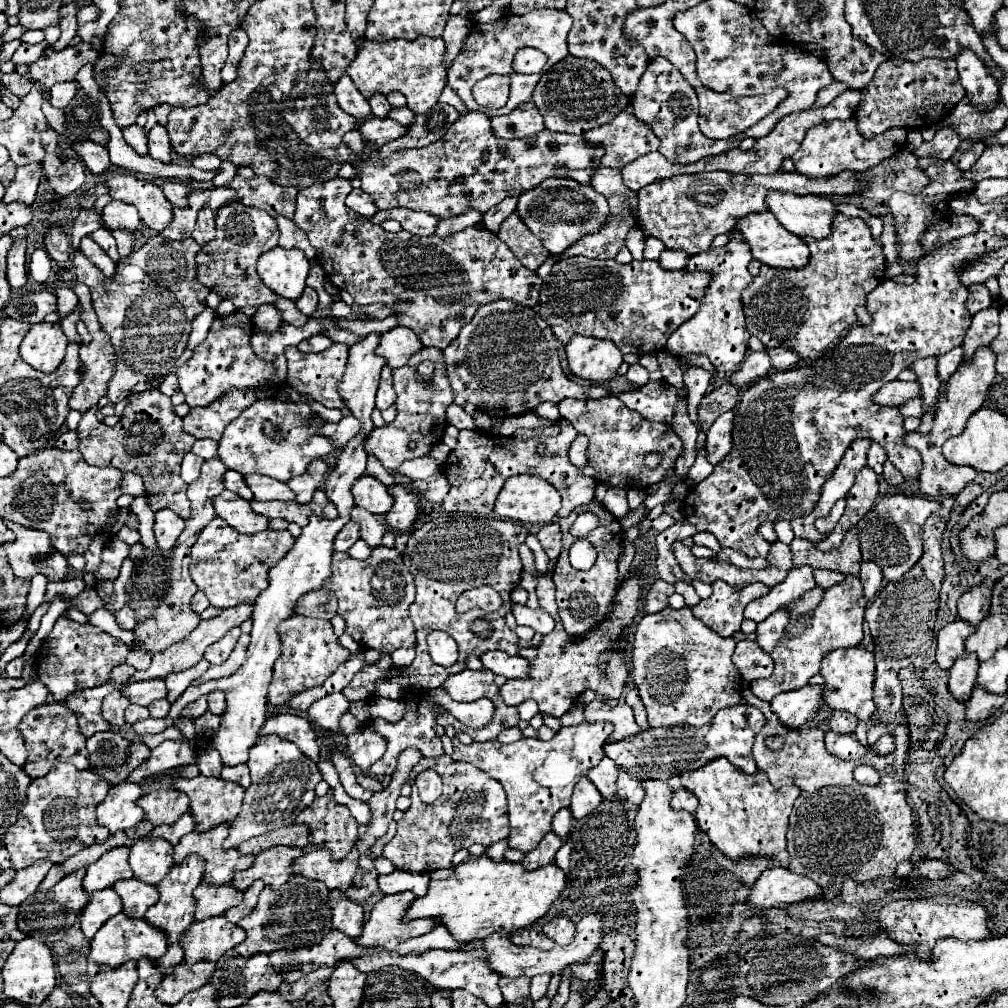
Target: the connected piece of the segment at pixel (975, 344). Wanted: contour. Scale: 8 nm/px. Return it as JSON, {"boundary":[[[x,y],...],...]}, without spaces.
{"boundary":[[[990,307],[990,309],[978,311],[972,317],[972,325],[962,343],[962,349],[964,349],[962,361],[972,361],[972,355],[976,353],[976,349],[988,347],[992,339],[996,339],[996,335],[998,335],[998,309]]]}

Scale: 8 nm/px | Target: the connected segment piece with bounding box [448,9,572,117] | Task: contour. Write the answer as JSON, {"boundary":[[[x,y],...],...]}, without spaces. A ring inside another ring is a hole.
{"boundary":[[[536,9],[536,11],[530,11],[530,13],[522,15],[522,17],[518,17],[518,15],[508,15],[508,17],[500,19],[498,23],[492,23],[492,25],[474,25],[472,31],[470,31],[470,35],[468,35],[468,39],[466,39],[466,43],[464,43],[464,47],[462,47],[462,51],[460,51],[460,55],[458,55],[458,57],[454,59],[454,63],[448,67],[448,85],[458,93],[458,97],[466,103],[468,109],[472,109],[472,111],[480,111],[480,113],[486,113],[488,117],[494,117],[494,115],[508,115],[508,113],[514,111],[518,105],[528,103],[528,101],[532,99],[532,91],[534,91],[536,83],[540,81],[540,77],[544,75],[544,71],[548,71],[554,63],[558,63],[560,59],[564,59],[564,57],[568,55],[566,35],[568,35],[570,27],[572,27],[572,17],[570,17],[568,13],[564,13],[564,11],[554,11],[554,9]],[[522,47],[540,49],[542,53],[548,55],[550,65],[546,65],[544,71],[538,73],[538,75],[520,75],[520,73],[514,73],[514,69],[512,69],[514,55],[516,55],[516,51],[522,49]],[[492,73],[510,75],[510,89],[512,89],[512,95],[510,95],[508,103],[506,103],[506,107],[502,107],[500,111],[490,111],[490,109],[486,109],[486,107],[480,107],[480,105],[476,105],[476,101],[472,99],[472,85],[474,85],[476,81],[480,81],[480,79],[492,75]]]}

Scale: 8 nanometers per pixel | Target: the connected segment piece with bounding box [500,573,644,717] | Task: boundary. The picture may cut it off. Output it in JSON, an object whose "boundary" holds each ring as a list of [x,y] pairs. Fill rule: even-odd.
{"boundary":[[[628,573],[628,577],[620,583],[616,595],[614,595],[614,603],[608,611],[608,615],[602,619],[602,623],[598,623],[596,627],[592,627],[592,631],[586,631],[580,641],[576,643],[562,627],[560,617],[558,617],[558,607],[555,599],[555,584],[550,575],[538,575],[538,601],[540,607],[546,609],[554,621],[556,627],[550,635],[546,635],[542,639],[542,645],[538,647],[538,657],[532,661],[532,667],[528,669],[528,679],[508,679],[506,685],[502,685],[502,699],[506,705],[520,705],[526,699],[534,699],[540,707],[542,715],[552,715],[552,717],[562,717],[578,699],[578,695],[586,689],[596,691],[598,695],[606,695],[612,699],[620,699],[622,689],[628,681],[628,663],[626,663],[626,653],[616,653],[620,649],[620,641],[624,639],[626,631],[630,629],[630,625],[634,623],[634,617],[640,615],[640,607],[642,607],[642,599],[644,599],[644,577],[642,573]],[[604,651],[612,651],[612,655],[606,661],[606,669],[600,671],[598,669],[598,657]]]}

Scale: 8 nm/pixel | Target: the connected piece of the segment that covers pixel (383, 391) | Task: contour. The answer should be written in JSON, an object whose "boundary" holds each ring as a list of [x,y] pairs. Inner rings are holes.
{"boundary":[[[382,367],[380,387],[378,387],[378,395],[376,395],[376,407],[382,411],[382,409],[388,409],[390,405],[394,405],[394,401],[396,401],[396,393],[392,387],[392,369]]]}

